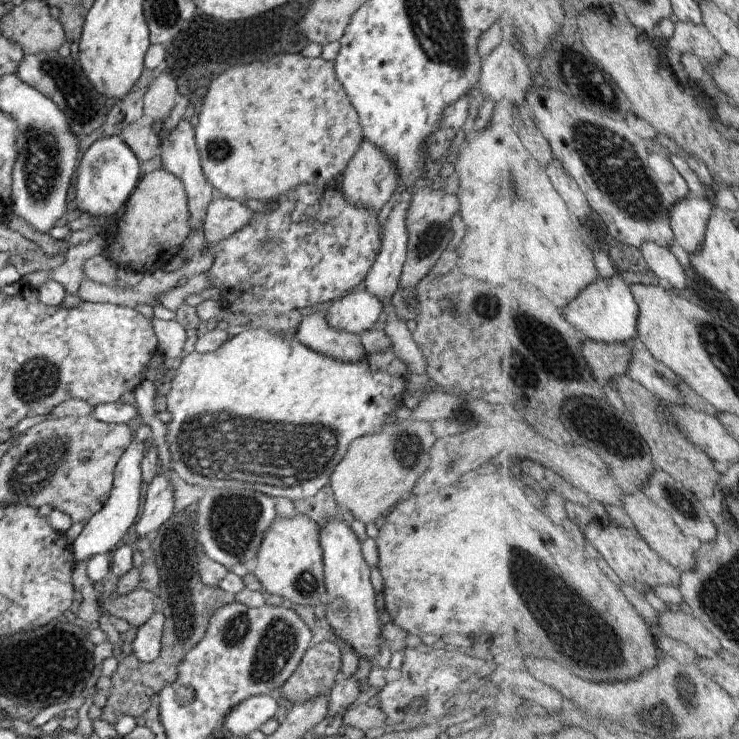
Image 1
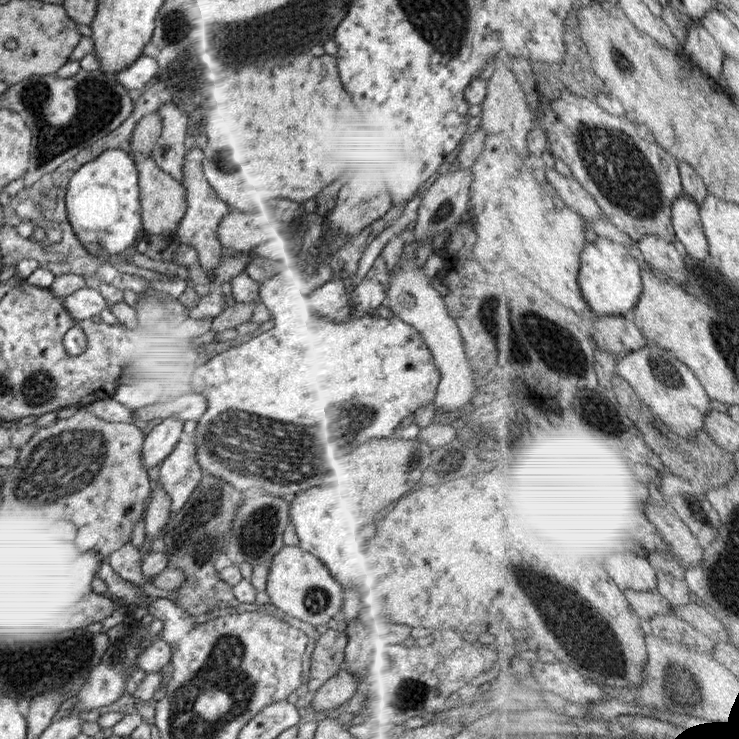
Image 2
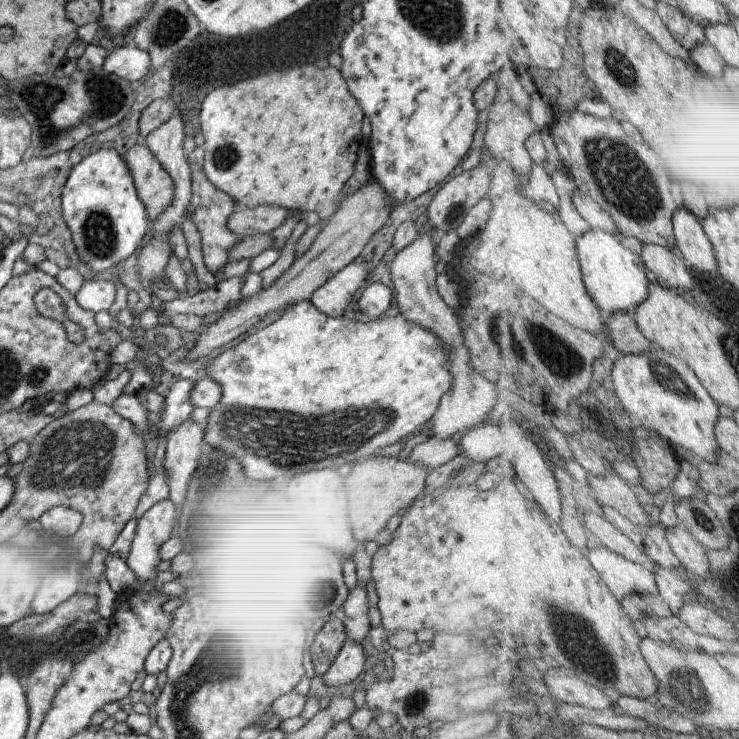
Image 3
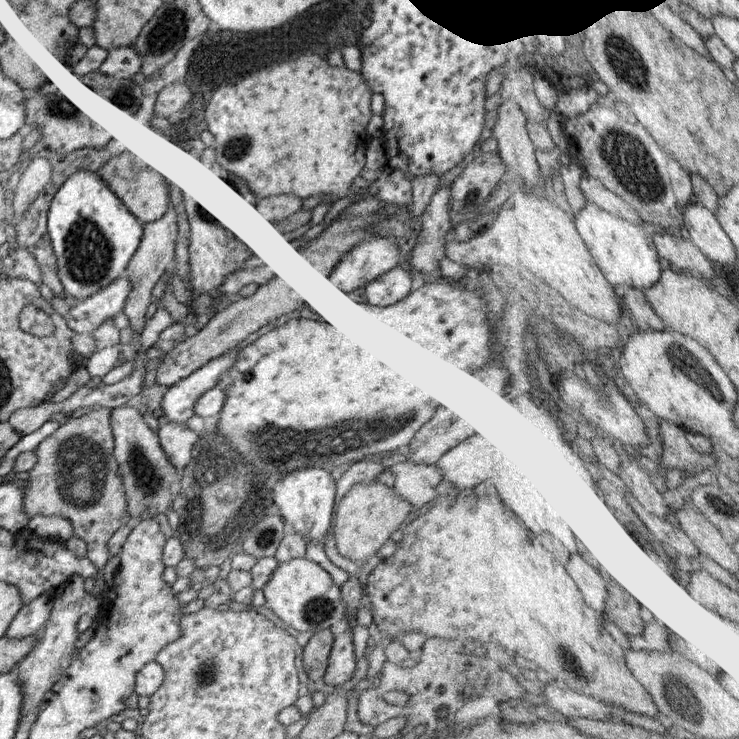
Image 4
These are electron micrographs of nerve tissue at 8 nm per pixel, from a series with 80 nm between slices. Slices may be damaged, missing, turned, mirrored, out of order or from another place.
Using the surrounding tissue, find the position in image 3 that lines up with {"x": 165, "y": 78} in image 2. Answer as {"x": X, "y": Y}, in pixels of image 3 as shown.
{"x": 163, "y": 70}

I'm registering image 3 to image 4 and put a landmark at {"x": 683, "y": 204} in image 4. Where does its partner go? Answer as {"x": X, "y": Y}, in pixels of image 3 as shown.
{"x": 672, "y": 216}

